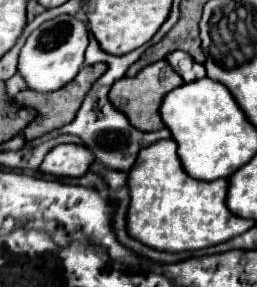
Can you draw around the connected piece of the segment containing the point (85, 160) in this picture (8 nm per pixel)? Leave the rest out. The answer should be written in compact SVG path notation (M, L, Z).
M76 143L56 145L42 161L40 171L54 177L82 177L92 165L94 157L88 147Z

